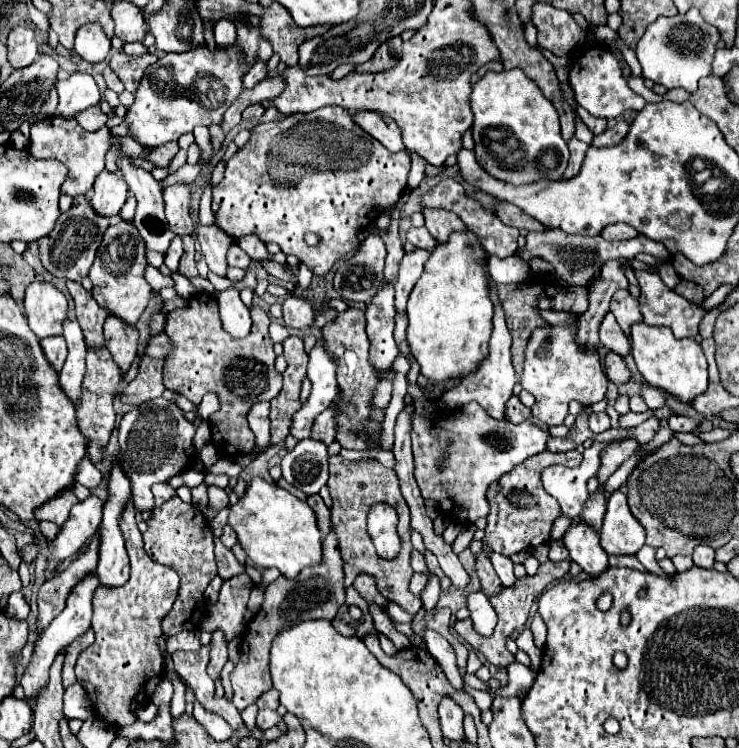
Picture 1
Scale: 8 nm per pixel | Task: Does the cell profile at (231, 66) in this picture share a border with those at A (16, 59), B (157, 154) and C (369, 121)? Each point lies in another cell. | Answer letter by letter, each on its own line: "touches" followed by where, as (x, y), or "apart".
A: apart
B: touches (162, 144)
C: apart

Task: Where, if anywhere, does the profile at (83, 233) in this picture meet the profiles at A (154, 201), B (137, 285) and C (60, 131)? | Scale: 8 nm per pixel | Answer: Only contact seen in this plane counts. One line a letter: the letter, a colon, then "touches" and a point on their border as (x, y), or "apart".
A: apart
B: touches (98, 248)
C: touches (80, 194)

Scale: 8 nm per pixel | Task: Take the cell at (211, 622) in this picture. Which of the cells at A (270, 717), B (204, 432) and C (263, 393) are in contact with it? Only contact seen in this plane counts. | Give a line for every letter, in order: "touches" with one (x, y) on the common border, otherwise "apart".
A: apart
B: apart
C: apart

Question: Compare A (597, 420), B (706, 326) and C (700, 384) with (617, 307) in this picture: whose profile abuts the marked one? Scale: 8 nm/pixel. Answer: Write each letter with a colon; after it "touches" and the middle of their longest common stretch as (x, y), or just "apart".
A: apart
B: apart
C: touches (632, 324)

